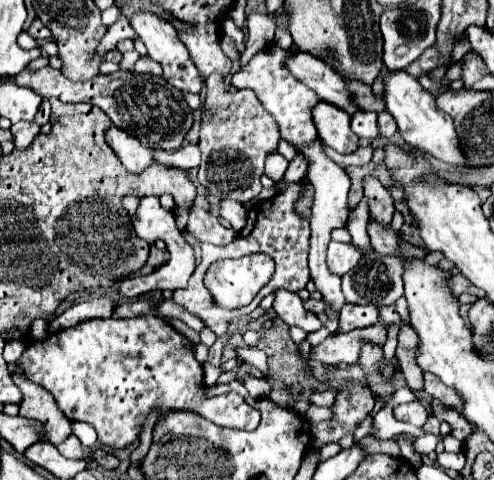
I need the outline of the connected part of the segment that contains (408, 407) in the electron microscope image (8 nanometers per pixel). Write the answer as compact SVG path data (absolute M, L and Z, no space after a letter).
M415 400L415 402L409 402L409 404L395 406L395 418L421 428L427 422L427 410L425 410L425 406L421 402Z

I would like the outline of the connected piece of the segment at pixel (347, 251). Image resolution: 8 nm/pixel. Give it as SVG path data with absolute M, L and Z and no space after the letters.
M331 242L327 250L327 266L329 272L343 276L347 274L361 258L361 252L353 244L341 244L341 242Z

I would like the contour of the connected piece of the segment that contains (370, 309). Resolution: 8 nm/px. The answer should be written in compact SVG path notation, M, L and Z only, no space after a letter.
M345 304L339 314L339 328L337 334L345 334L349 330L367 328L379 322L379 310L377 306L353 306Z

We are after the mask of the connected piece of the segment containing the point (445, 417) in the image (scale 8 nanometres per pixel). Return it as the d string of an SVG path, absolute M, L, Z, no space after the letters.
M435 400L433 412L435 412L435 418L439 418L439 422L449 422L451 434L453 434L459 442L465 442L465 438L473 432L473 430L469 430L469 422L467 422L457 410L453 410L453 412L451 412L451 410L443 410L443 404L437 402L437 400Z

